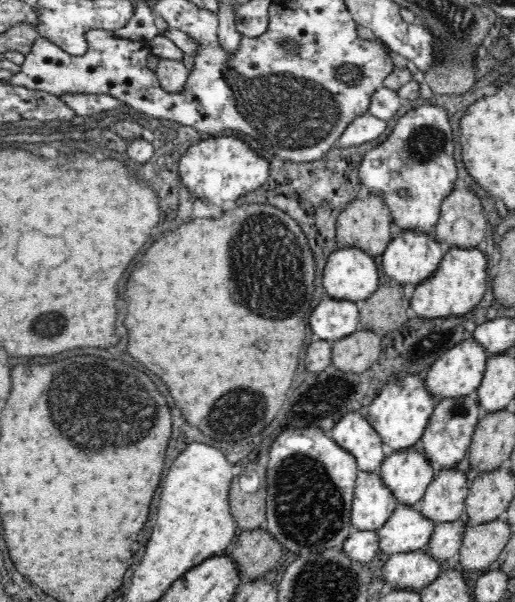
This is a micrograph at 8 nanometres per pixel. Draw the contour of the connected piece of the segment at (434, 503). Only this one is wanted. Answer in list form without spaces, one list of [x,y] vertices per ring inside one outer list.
[[[456,466],[437,471],[417,506],[435,524],[454,522],[464,512],[465,500],[469,494],[468,480]]]

